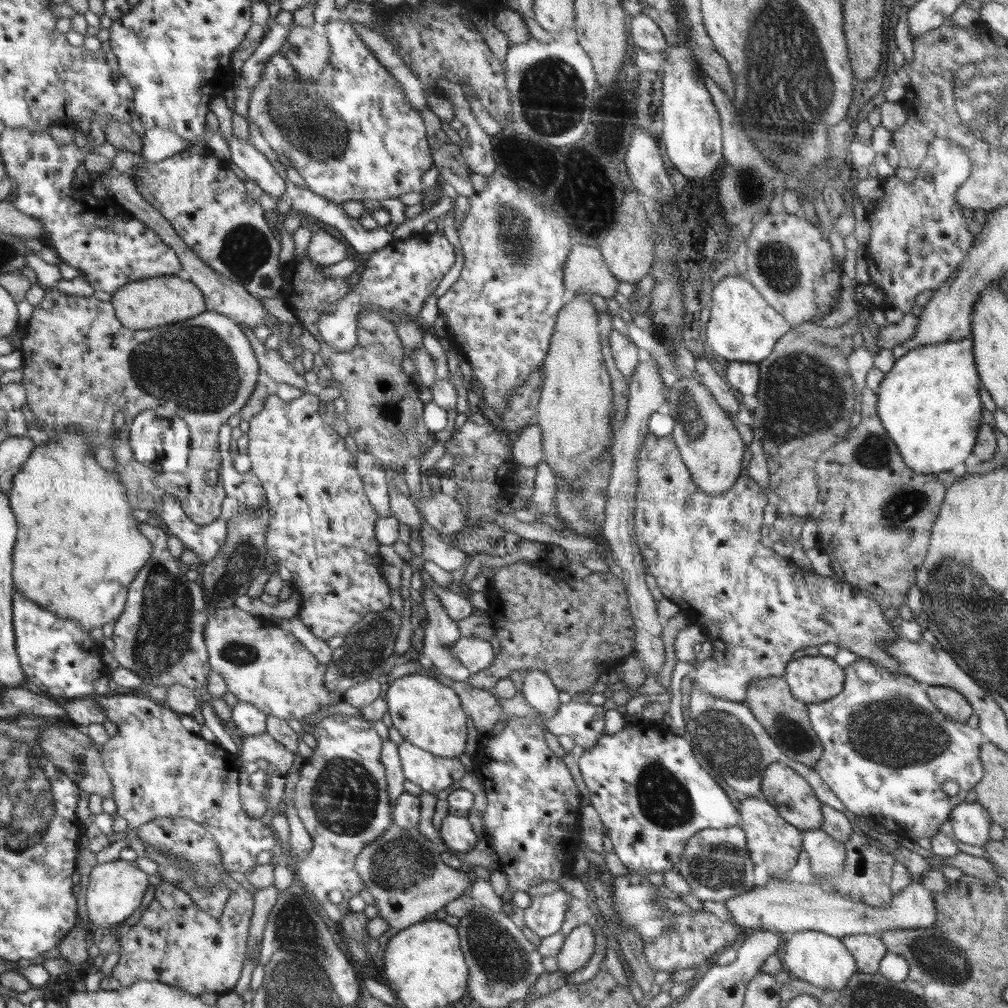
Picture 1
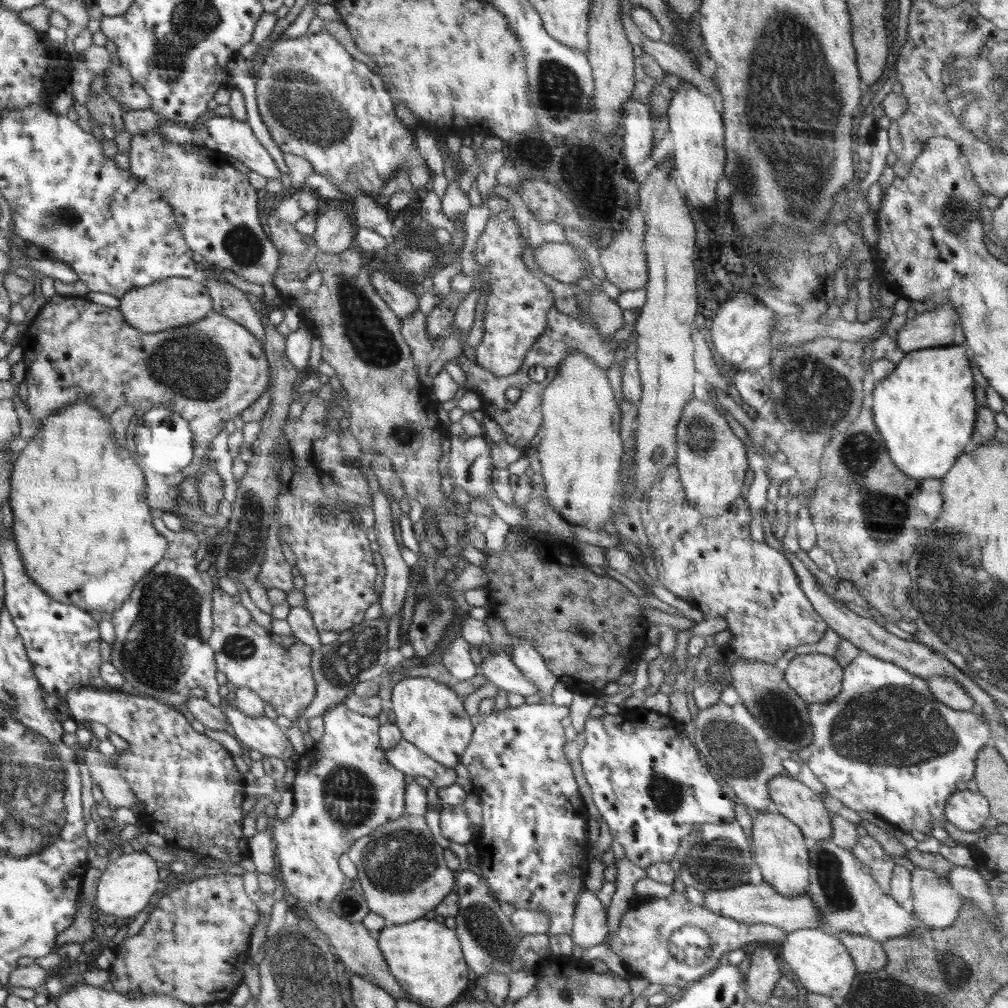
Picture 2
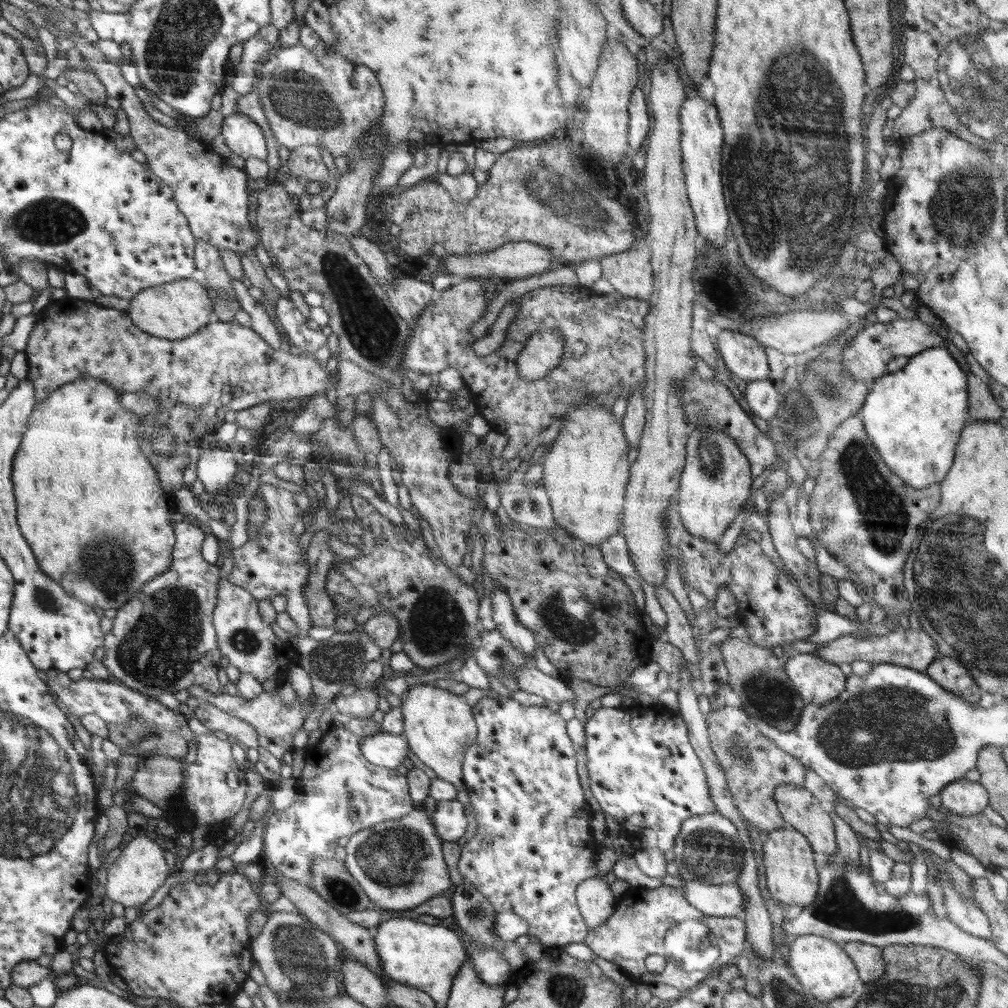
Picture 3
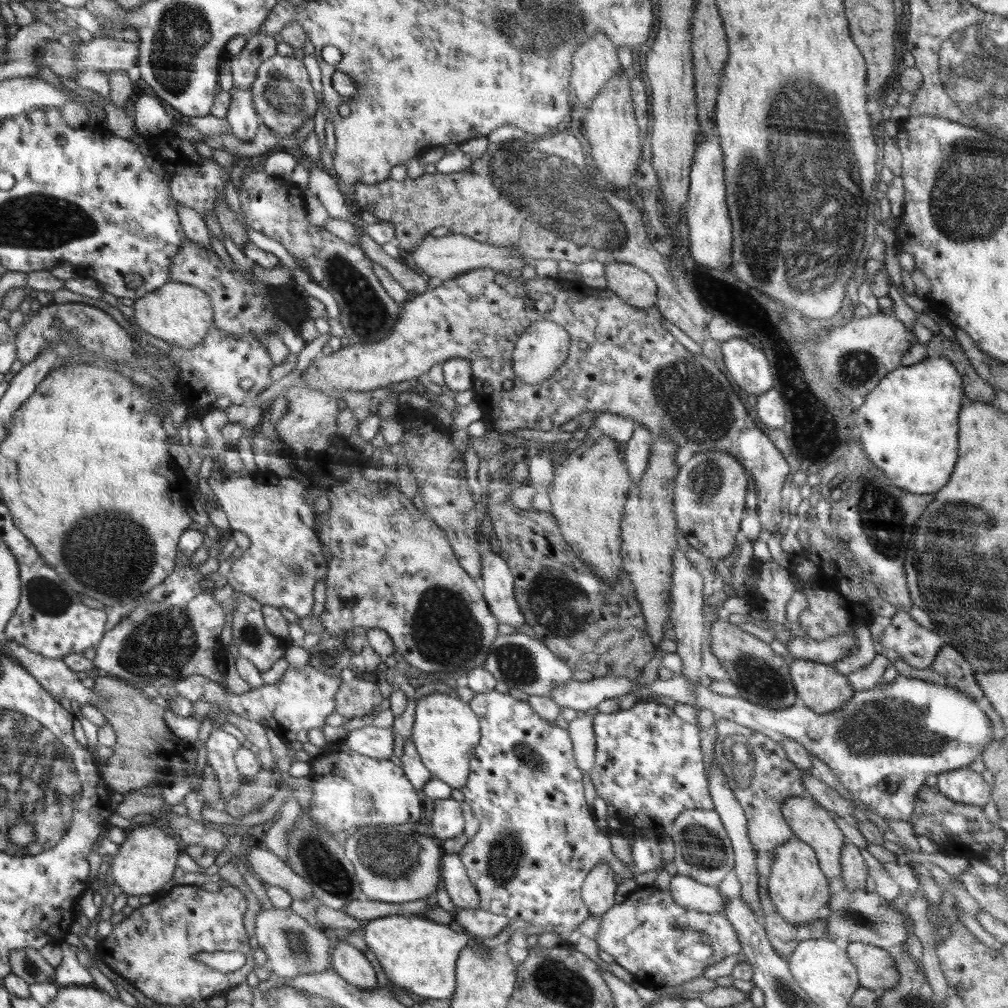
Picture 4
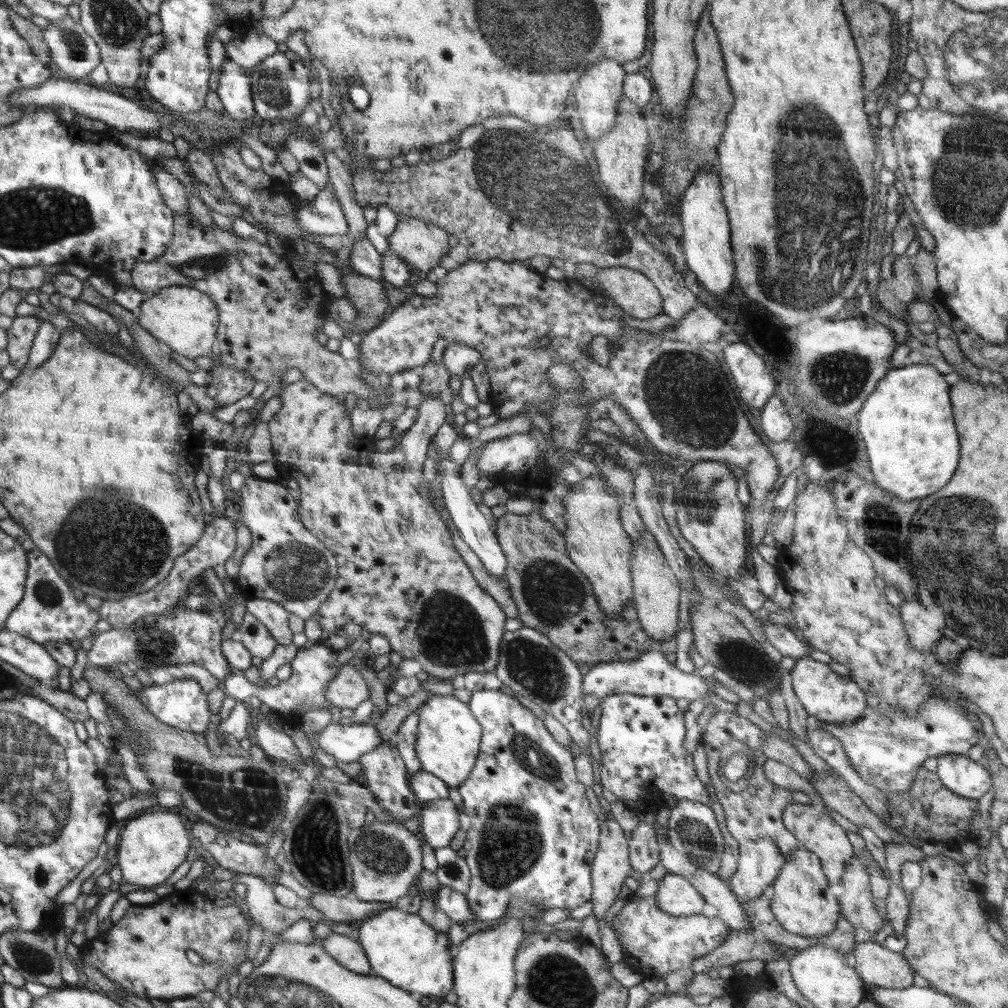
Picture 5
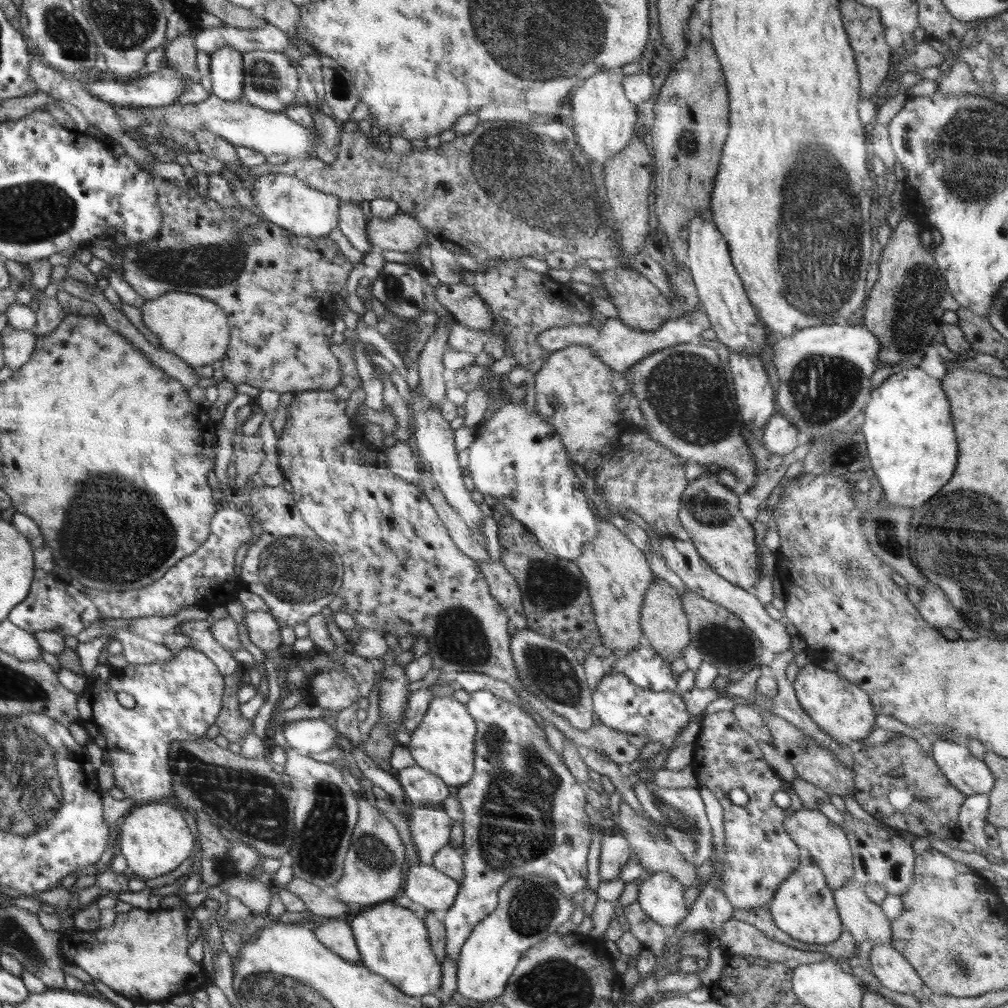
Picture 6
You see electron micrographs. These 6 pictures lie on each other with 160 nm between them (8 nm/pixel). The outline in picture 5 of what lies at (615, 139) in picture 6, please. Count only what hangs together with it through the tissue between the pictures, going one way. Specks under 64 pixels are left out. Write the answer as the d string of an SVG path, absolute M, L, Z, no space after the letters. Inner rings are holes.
M605 58L589 66L574 85L573 91L580 122L582 122L585 136L589 136L590 140L599 140L599 136L606 134L615 125L617 108L623 96L623 82L626 75L622 69L622 63L611 58Z

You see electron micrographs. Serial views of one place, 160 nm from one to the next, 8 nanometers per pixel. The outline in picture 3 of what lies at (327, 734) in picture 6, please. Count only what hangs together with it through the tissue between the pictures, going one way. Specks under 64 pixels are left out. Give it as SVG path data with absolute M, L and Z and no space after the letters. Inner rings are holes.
M380 732L364 738L363 754L375 766L396 770L408 757L409 744L402 734Z

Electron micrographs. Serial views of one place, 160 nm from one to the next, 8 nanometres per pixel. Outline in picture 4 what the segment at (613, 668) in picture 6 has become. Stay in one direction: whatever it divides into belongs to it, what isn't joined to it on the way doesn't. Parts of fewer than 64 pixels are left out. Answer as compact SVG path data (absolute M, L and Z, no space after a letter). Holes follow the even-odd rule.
M680 674L668 680L657 677L641 689L637 689L635 679L618 675L593 677L583 682L571 679L566 684L559 684L549 696L560 708L570 707L582 712L598 707L608 698L630 692L639 700L669 696L693 707L700 704L702 708L708 708L716 720L724 718L749 727L781 745L786 738L792 739L804 747L808 756L815 756L826 764L846 790L874 814L907 822L928 776L968 767L984 753L987 744L996 740L982 702L948 685L900 675L892 685L878 683L873 689L854 691L854 696L844 706L826 714L816 714L798 698L780 710L758 706L738 694L714 693L700 682L691 683L688 677ZM890 774L900 777L900 782L890 784Z

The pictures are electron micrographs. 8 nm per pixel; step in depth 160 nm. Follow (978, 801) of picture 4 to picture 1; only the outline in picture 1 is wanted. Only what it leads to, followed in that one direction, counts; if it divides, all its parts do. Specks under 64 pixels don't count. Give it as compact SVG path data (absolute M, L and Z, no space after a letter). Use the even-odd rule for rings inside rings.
M978 803L956 805L948 820L953 828L952 835L960 842L984 848L990 840L988 830L994 822L991 814Z

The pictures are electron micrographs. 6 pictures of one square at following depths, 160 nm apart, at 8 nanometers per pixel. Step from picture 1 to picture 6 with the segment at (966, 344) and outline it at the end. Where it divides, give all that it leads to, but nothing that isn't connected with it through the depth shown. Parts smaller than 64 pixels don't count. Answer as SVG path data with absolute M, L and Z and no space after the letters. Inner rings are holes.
M919 366L900 370L871 391L863 416L859 429L890 504L918 508L952 478L958 446L941 380L931 378Z

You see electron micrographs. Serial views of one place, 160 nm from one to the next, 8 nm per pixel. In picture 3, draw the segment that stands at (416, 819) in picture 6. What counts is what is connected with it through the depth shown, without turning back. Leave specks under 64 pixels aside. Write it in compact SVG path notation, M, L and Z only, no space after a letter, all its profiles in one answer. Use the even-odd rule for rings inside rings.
M457 800L438 801L431 820L444 841L456 842L467 831L465 807Z

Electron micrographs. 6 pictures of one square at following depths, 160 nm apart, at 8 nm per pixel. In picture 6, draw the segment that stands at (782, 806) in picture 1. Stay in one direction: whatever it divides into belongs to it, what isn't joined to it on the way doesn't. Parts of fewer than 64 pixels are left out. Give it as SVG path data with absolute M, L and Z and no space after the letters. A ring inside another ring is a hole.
M802 808L784 820L784 828L788 836L802 849L808 850L814 864L826 877L826 884L838 891L853 876L851 846L846 833L832 822L819 809Z

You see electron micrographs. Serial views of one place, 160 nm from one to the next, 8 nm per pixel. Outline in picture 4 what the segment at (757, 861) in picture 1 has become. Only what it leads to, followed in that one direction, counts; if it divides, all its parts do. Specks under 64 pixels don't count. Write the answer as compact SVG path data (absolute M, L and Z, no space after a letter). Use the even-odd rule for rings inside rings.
M792 836L788 842L774 849L770 868L766 889L780 916L792 924L815 922L819 918L819 910L831 899L832 883L820 870L811 846Z

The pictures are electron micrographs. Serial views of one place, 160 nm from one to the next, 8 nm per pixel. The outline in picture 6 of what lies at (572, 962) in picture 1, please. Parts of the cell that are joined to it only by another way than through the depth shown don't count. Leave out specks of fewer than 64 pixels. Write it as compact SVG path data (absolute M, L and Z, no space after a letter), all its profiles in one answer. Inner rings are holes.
M617 825L613 832L604 835L601 842L599 874L602 882L618 879L622 868L630 861L630 856L633 854L628 840L624 838Z

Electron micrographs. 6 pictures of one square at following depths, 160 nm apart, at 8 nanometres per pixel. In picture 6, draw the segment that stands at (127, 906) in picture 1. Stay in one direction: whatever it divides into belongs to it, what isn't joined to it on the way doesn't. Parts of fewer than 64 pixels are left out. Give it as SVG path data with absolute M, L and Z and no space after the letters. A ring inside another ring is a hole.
M147 803L128 813L119 828L120 855L128 862L128 872L144 881L176 870L192 852L190 828L178 809L168 804Z

